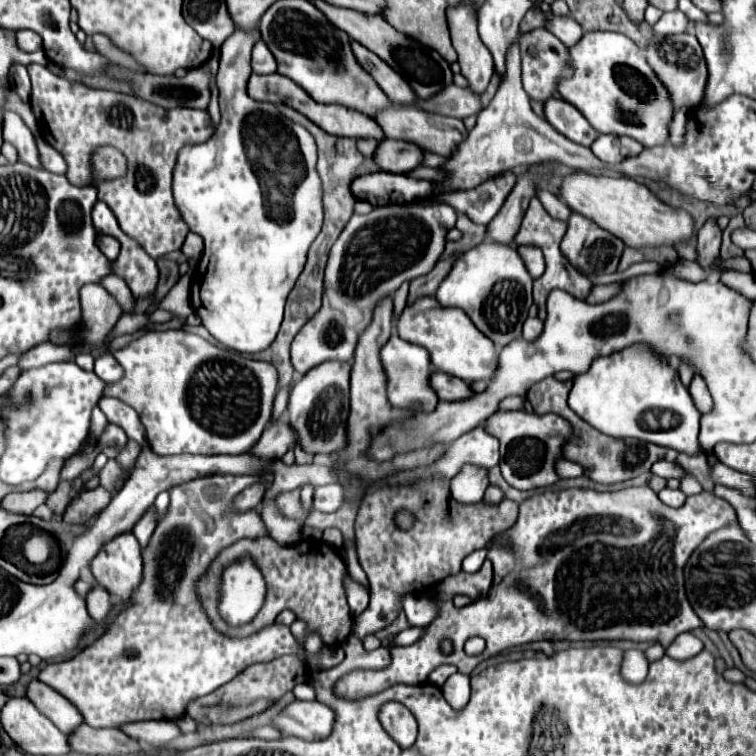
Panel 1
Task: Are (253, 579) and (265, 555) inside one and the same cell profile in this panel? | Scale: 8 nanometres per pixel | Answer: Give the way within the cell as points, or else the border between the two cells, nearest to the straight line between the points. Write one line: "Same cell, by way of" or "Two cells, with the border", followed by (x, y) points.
Two cells, with the border (231, 563), (240, 555), (251, 555), (255, 559), (267, 583), (267, 597), (263, 605)

